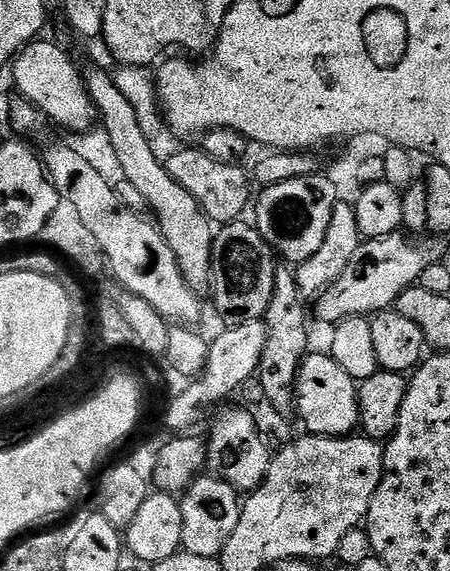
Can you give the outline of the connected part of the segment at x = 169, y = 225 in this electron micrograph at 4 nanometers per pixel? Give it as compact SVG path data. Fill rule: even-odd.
M93 66L84 71L85 86L89 90L89 98L93 102L94 111L99 115L99 122L105 125L105 134L109 137L109 146L117 157L117 166L121 169L120 177L131 182L140 191L148 209L157 213L155 225L160 230L171 252L175 252L175 260L183 272L190 288L198 292L208 291L211 286L212 248L215 237L214 223L201 210L201 205L183 188L183 184L175 184L171 172L167 172L164 161L153 151L150 135L139 128L139 116L135 116L135 108L131 108L131 100L119 92L116 77L112 73Z

